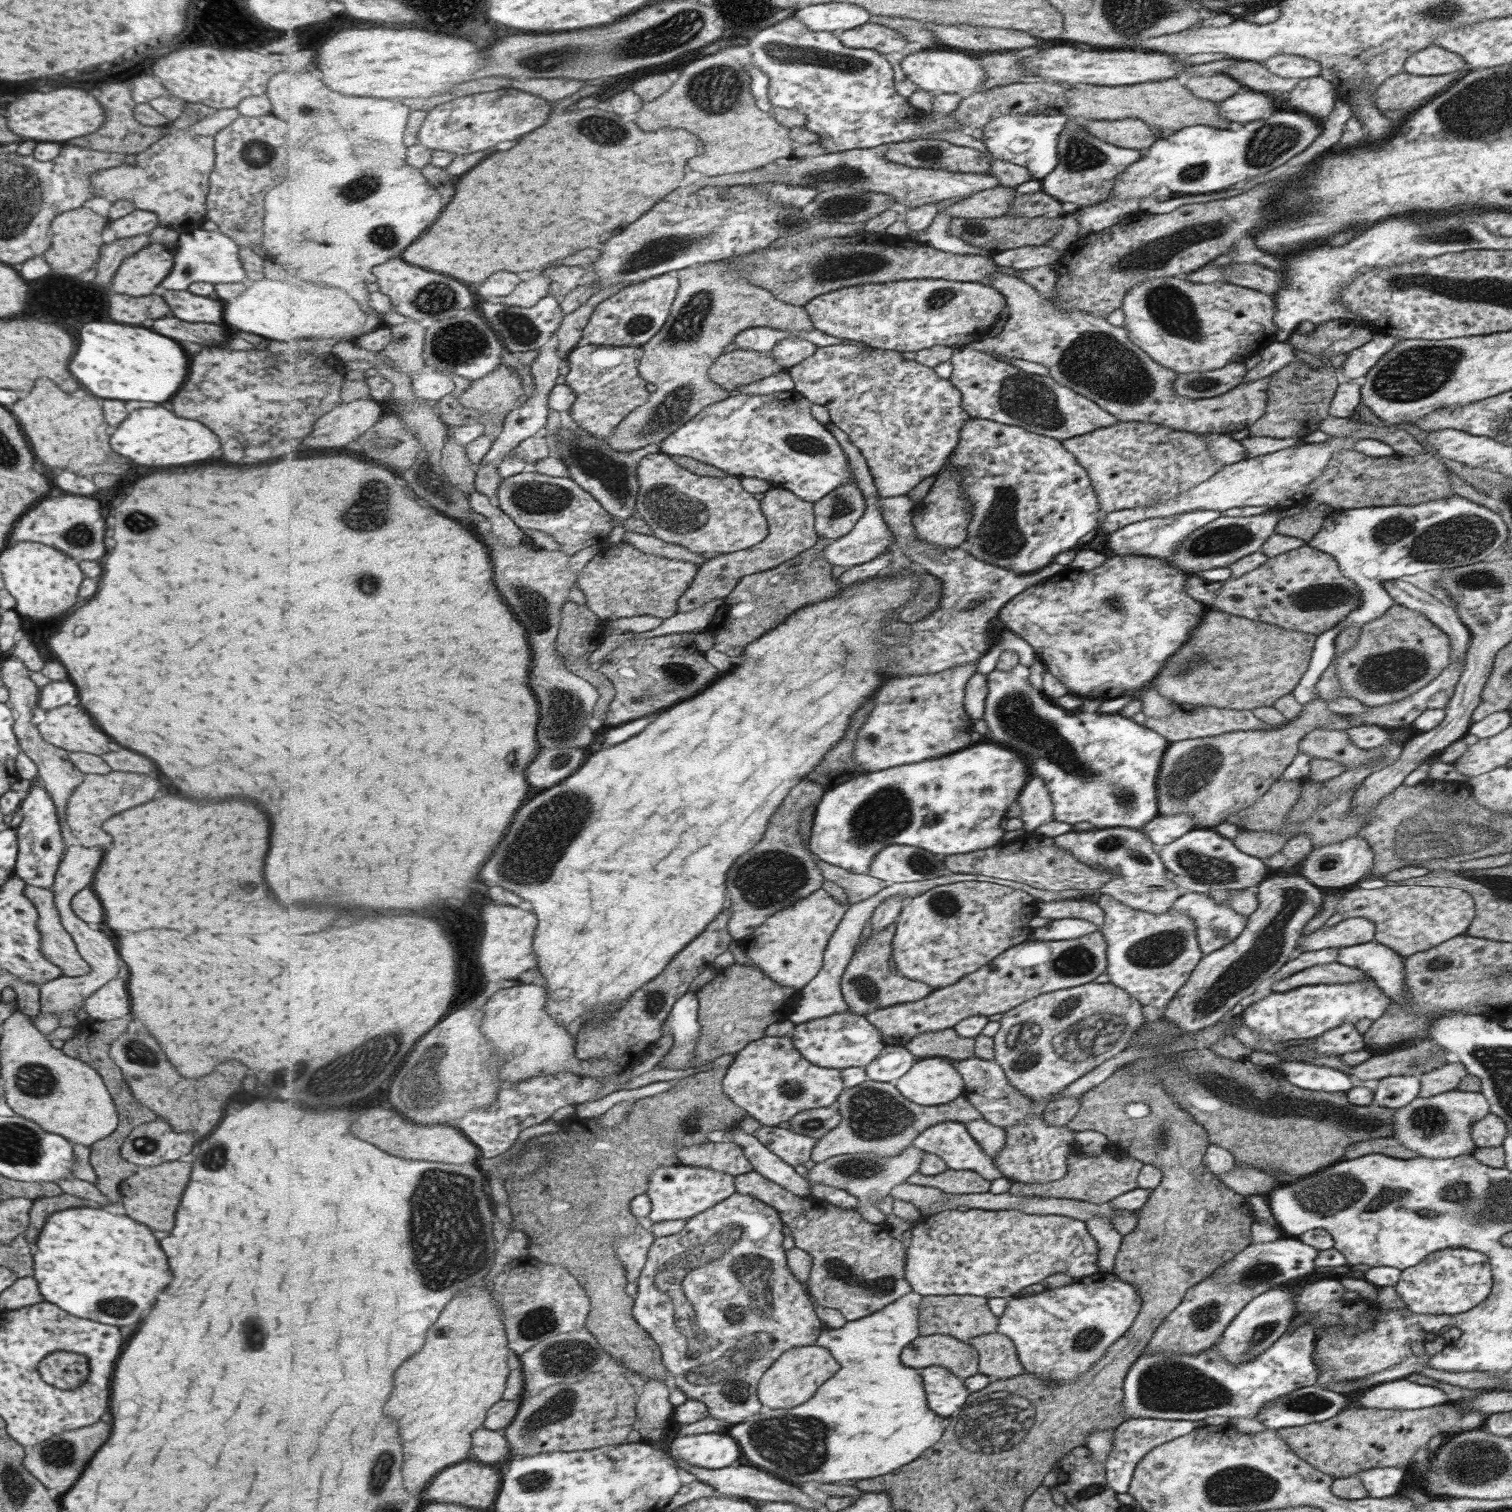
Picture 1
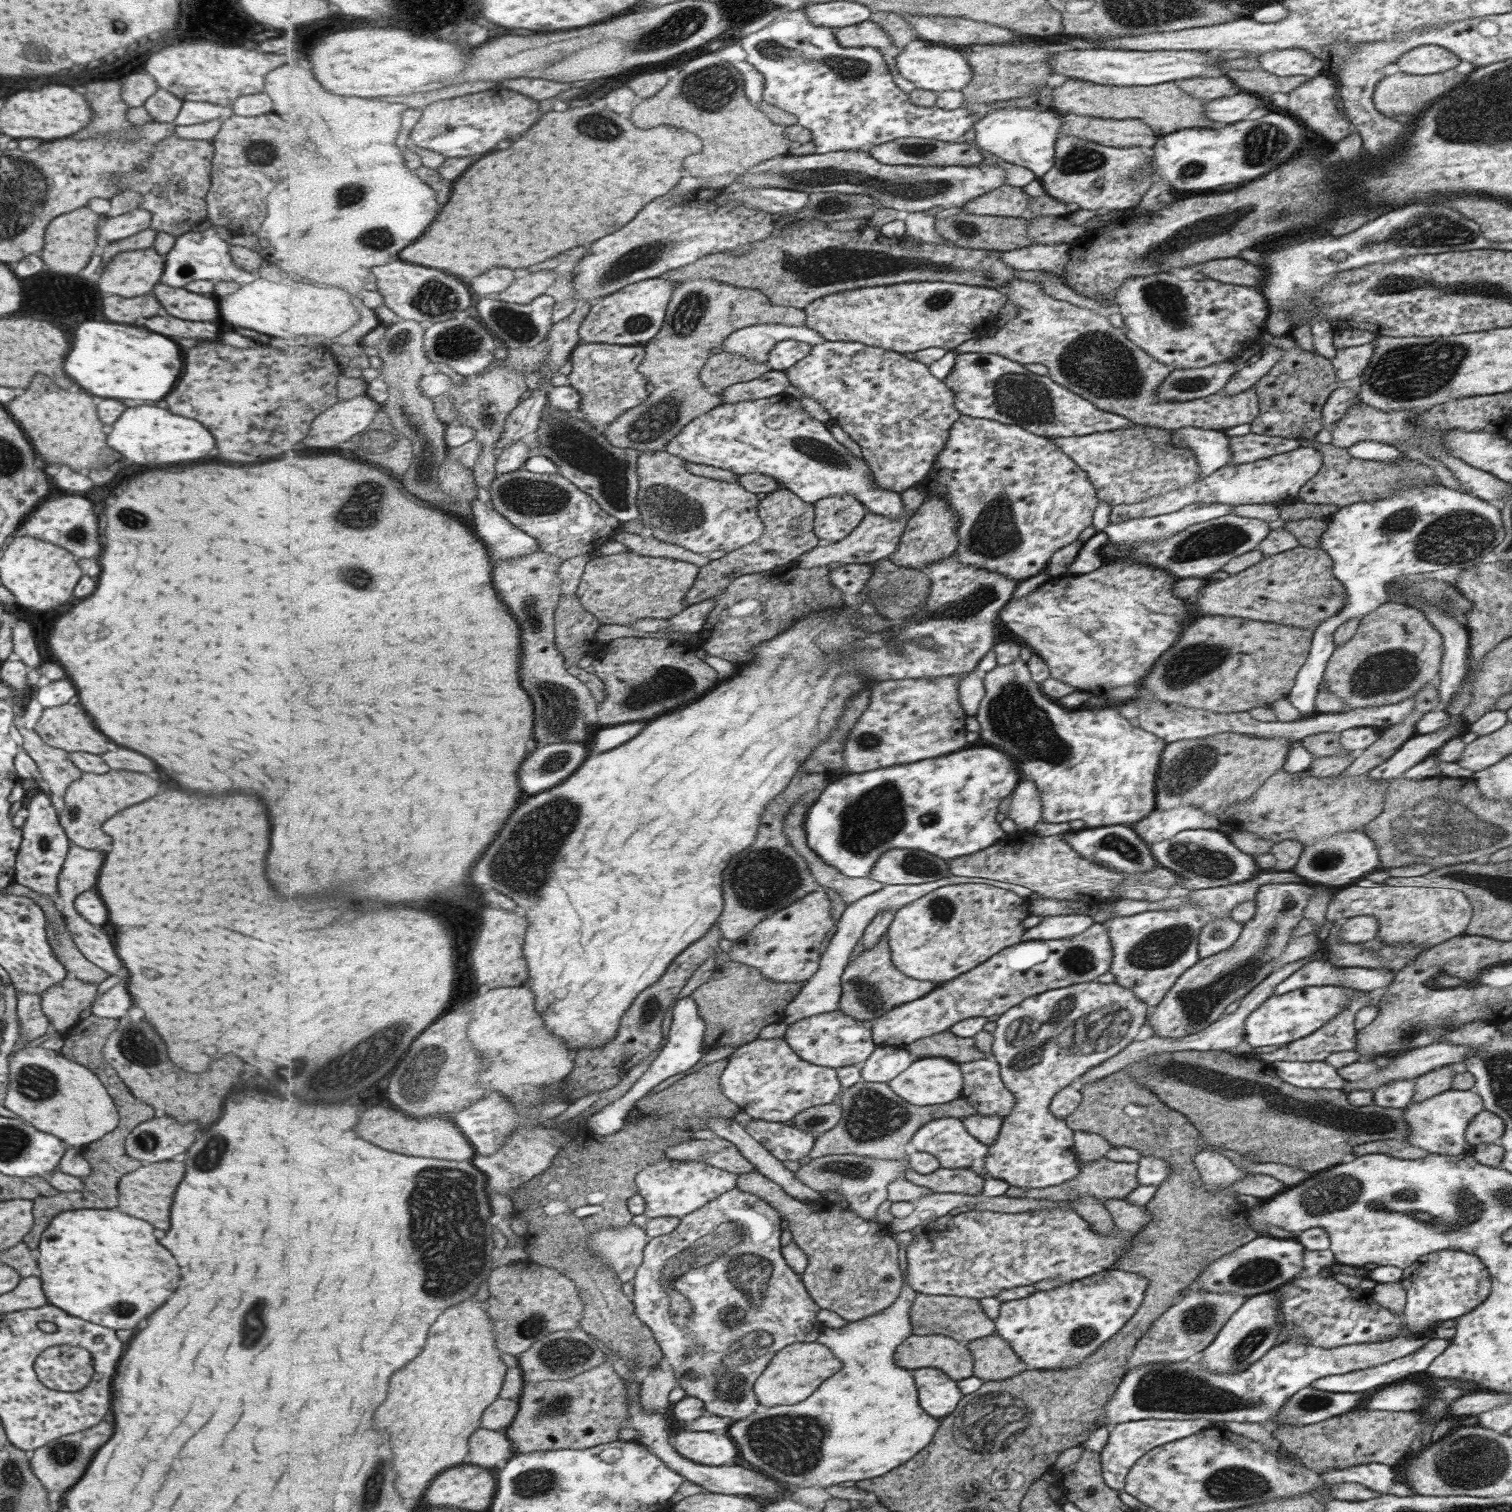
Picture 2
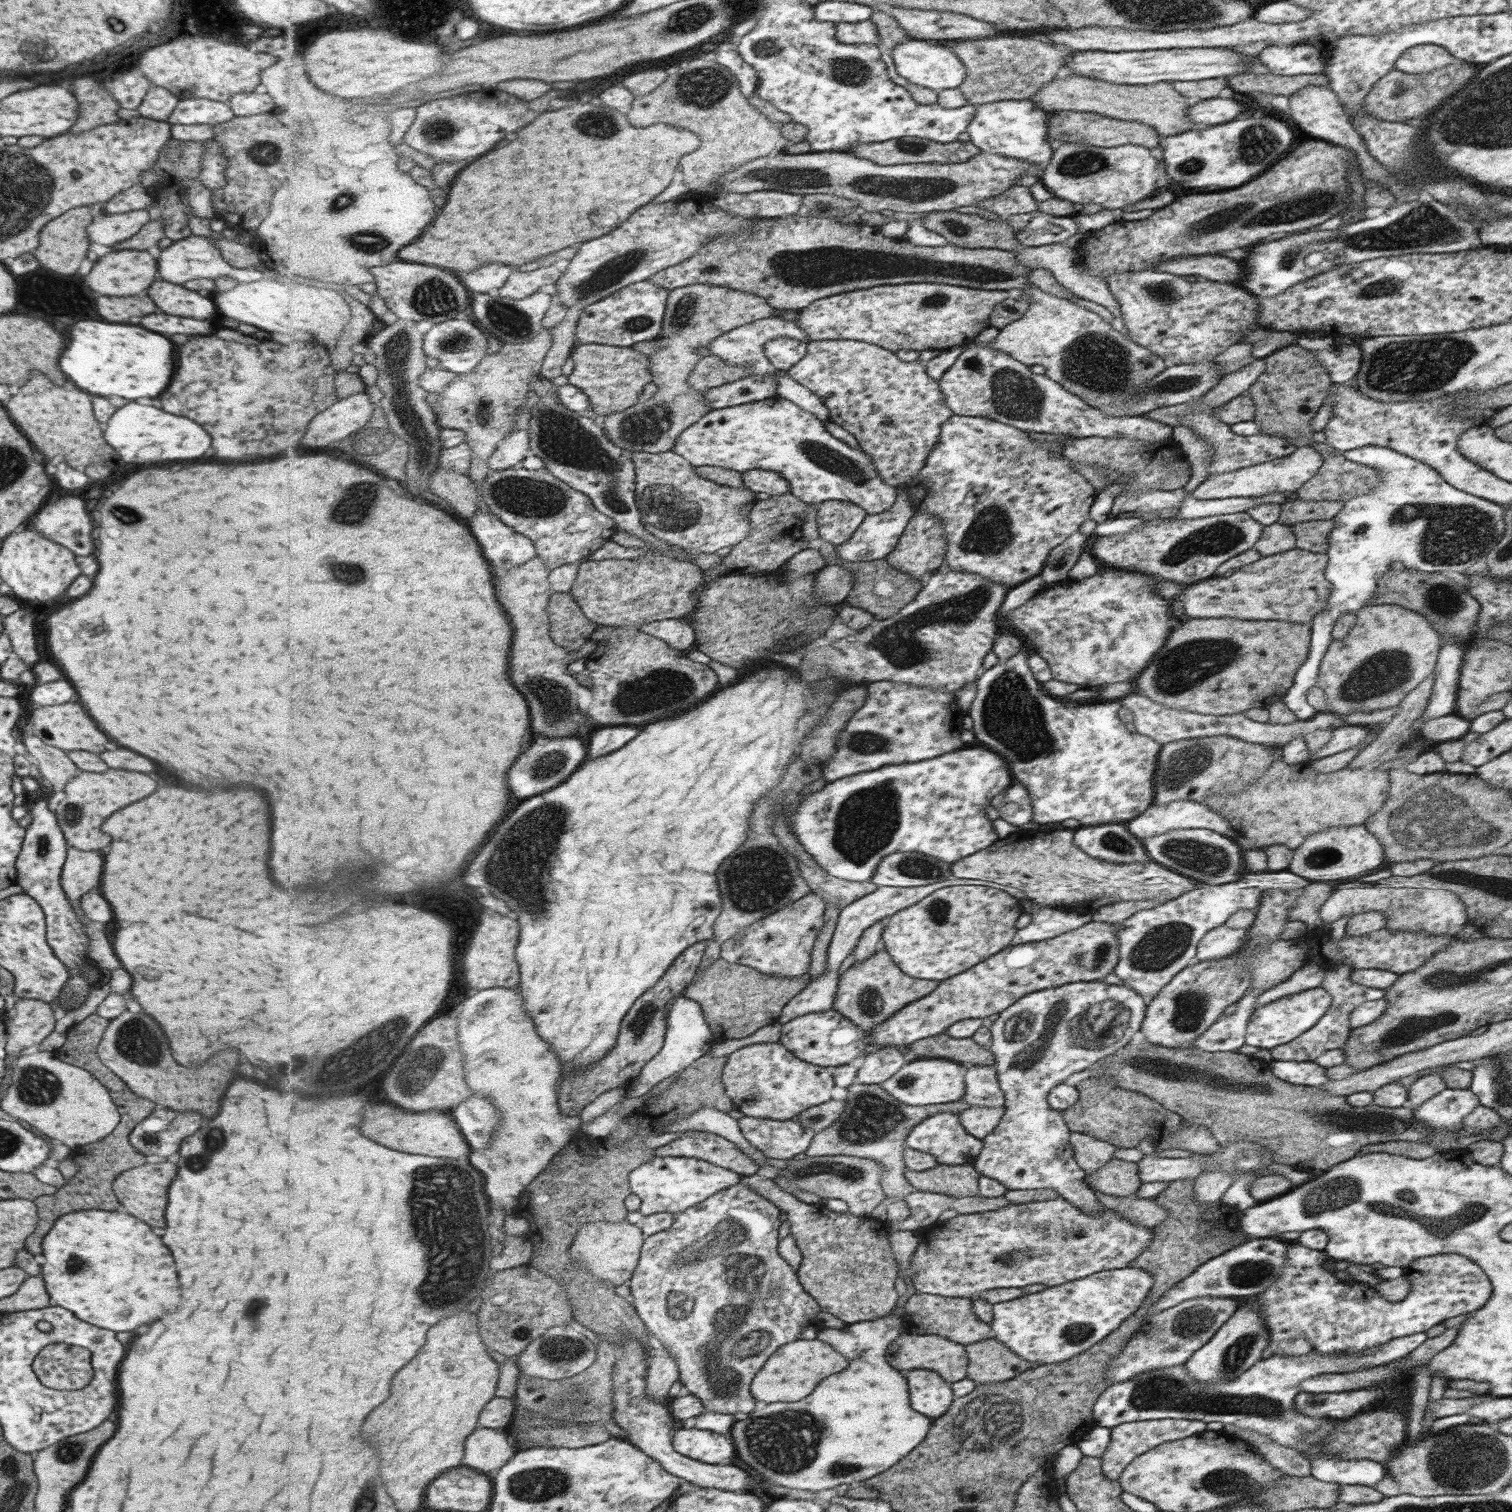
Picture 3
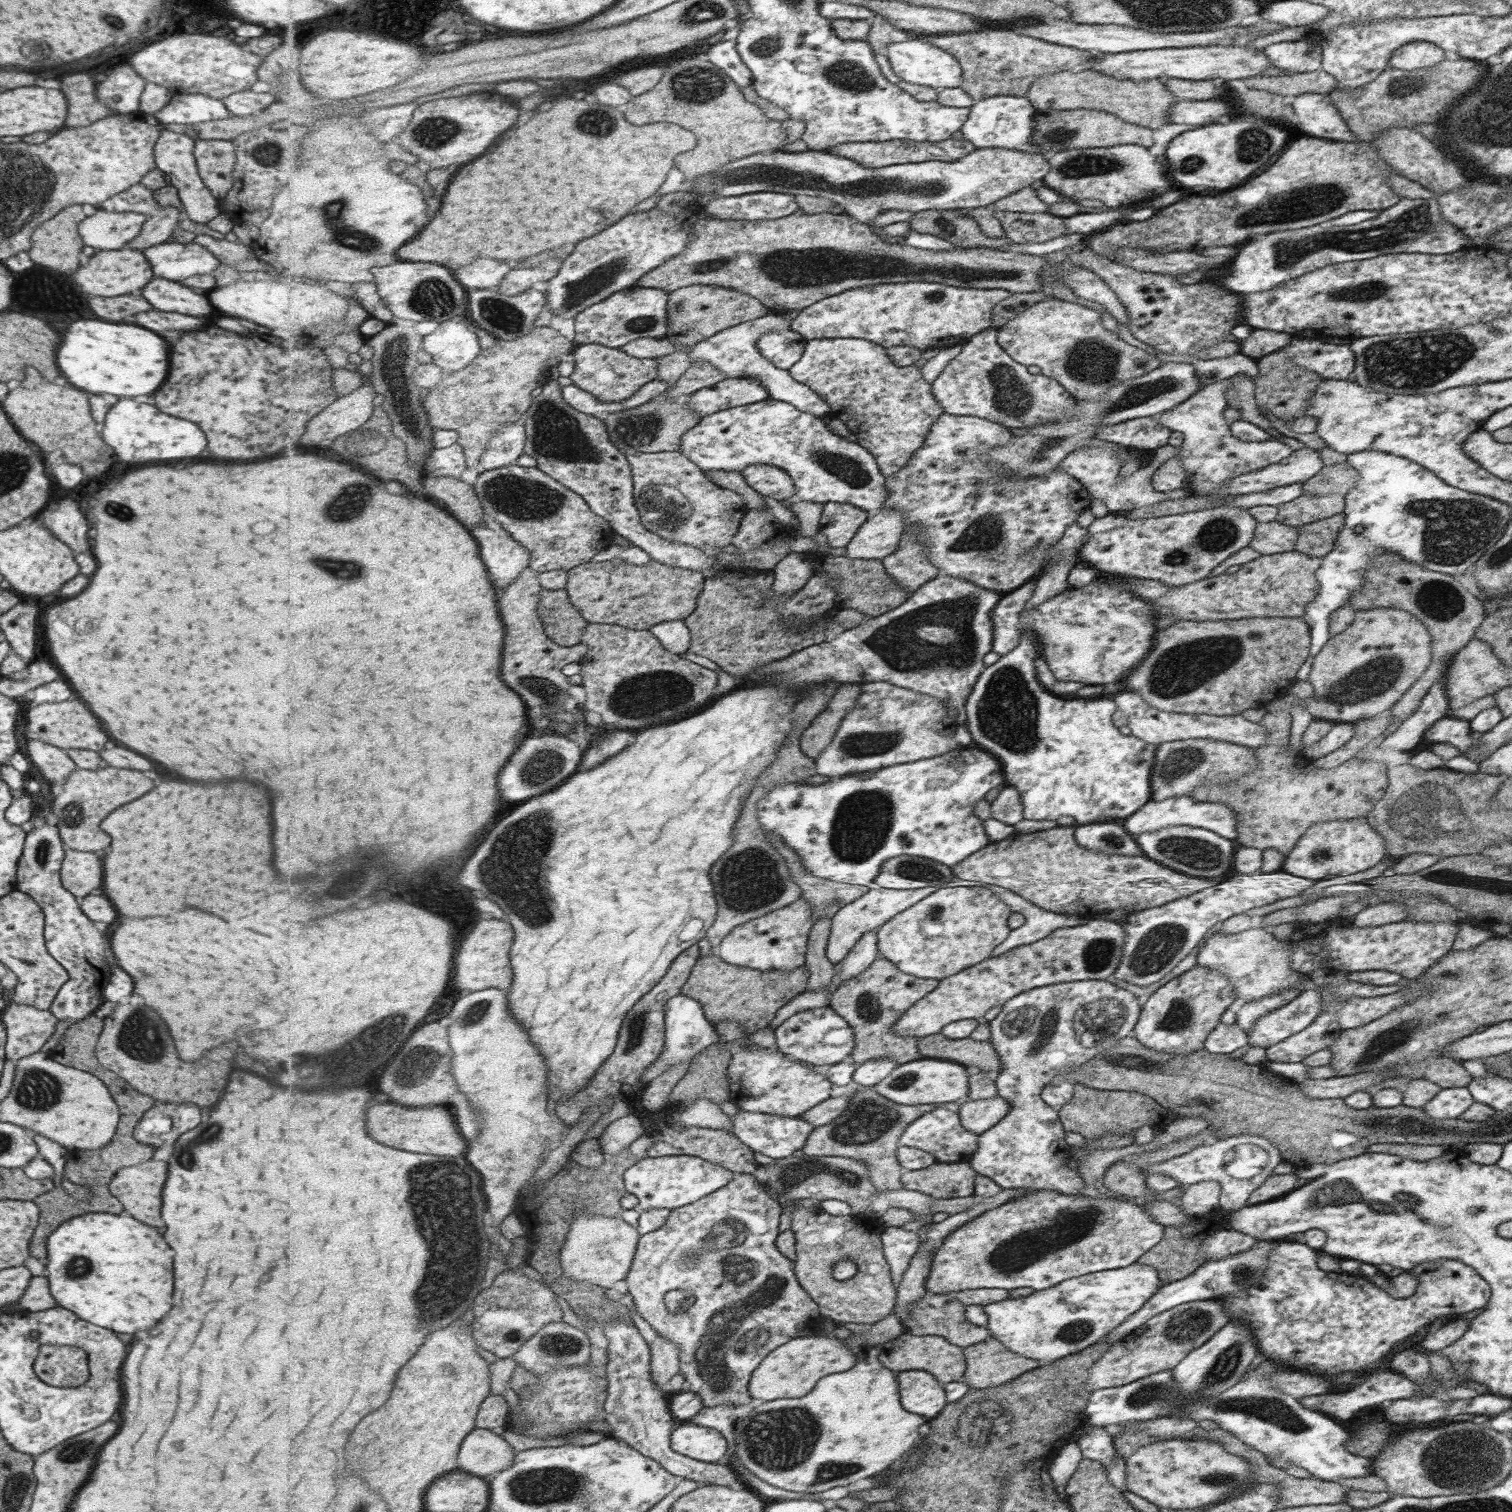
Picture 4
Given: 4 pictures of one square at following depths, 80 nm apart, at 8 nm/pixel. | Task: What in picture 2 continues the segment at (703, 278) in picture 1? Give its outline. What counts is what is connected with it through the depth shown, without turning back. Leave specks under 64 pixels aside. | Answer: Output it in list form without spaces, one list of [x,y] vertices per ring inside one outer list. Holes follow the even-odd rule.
[[[713,277],[679,283],[669,303],[663,328],[643,346],[646,357],[640,372],[654,384],[655,390],[643,404],[628,410],[602,431],[617,448],[665,451],[672,438],[692,420],[724,403],[721,392],[708,387],[700,379],[701,371],[715,348],[743,328],[759,324],[806,326],[806,322],[804,309],[773,304],[759,289],[730,285]]]

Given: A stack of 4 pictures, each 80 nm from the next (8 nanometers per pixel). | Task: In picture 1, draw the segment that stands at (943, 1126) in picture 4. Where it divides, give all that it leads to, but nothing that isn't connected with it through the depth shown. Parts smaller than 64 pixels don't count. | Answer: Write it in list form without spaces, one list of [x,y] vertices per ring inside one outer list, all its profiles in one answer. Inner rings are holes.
[[[945,1122],[921,1133],[914,1145],[926,1153],[941,1156],[951,1170],[972,1170],[985,1180],[1001,1178],[1002,1172],[993,1164],[963,1123]]]

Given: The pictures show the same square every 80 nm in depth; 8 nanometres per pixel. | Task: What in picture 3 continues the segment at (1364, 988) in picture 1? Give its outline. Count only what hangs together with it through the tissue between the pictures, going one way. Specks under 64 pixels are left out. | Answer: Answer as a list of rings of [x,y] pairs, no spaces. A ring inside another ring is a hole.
[[[1321,986],[1268,1002],[1250,1014],[1246,1024],[1244,1044],[1269,1050],[1280,1047],[1281,1044],[1288,1043],[1303,1032],[1312,1029],[1314,1024],[1329,1011],[1332,1003],[1332,996]]]

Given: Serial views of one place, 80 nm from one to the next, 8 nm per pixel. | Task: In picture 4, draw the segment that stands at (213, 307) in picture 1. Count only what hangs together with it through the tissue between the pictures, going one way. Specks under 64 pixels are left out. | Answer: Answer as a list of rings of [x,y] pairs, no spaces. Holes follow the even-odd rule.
[[[153,278],[143,288],[141,296],[161,312],[179,312],[187,316],[205,316],[211,312],[211,306],[203,296],[191,292],[189,287],[161,278]]]

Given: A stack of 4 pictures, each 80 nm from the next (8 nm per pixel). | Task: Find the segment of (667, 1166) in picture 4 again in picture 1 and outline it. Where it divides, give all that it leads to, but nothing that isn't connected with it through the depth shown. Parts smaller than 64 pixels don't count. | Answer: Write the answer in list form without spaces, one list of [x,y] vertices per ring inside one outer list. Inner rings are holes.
[[[683,1164],[658,1168],[647,1178],[647,1193],[653,1201],[653,1210],[649,1218],[655,1222],[664,1220],[690,1220],[694,1216],[717,1206],[735,1195],[735,1176],[702,1166]]]

